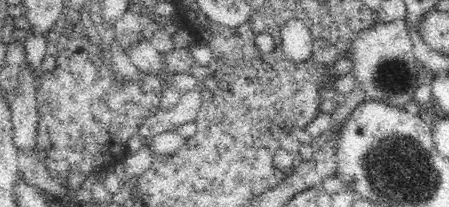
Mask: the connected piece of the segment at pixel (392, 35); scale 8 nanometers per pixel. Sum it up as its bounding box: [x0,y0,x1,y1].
[344,19,420,109]

